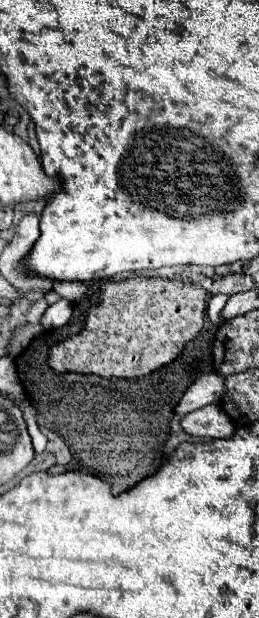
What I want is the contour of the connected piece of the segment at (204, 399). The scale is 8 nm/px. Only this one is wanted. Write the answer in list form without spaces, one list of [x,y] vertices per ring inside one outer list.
[[[203,374],[199,376],[183,394],[179,404],[175,406],[177,416],[185,416],[201,406],[217,404],[221,400],[221,394],[225,392],[225,380],[219,374]]]

